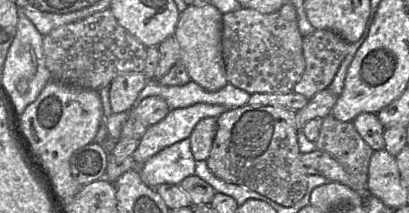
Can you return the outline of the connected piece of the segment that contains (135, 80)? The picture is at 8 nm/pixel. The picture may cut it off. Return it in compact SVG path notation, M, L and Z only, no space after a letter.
M129 72L117 76L110 83L110 105L113 113L130 111L148 78L143 72Z

